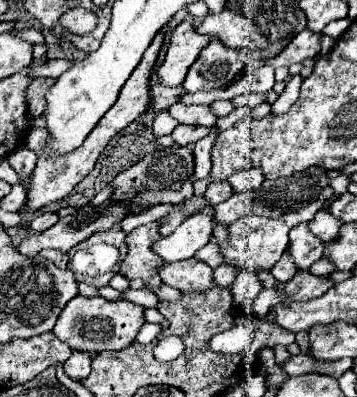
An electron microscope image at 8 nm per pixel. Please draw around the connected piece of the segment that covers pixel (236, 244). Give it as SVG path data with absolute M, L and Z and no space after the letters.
M328 186L322 196L313 203L310 202L308 208L302 208L298 212L288 212L288 216L280 216L280 218L260 218L260 216L242 216L240 220L236 220L232 226L228 226L228 234L230 234L230 246L222 248L222 256L226 264L236 266L238 270L248 268L248 270L270 270L280 256L284 254L284 250L288 248L288 230L292 226L296 226L298 222L308 222L312 220L312 214L316 210L323 208L324 201L334 194L334 190Z

